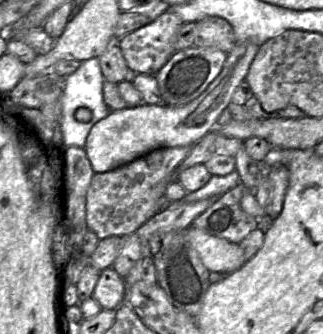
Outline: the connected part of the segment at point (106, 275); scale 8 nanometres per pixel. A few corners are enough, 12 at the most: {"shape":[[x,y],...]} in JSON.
{"shape":[[102,270],[92,298],[102,310],[116,310],[127,299],[125,279]]}

